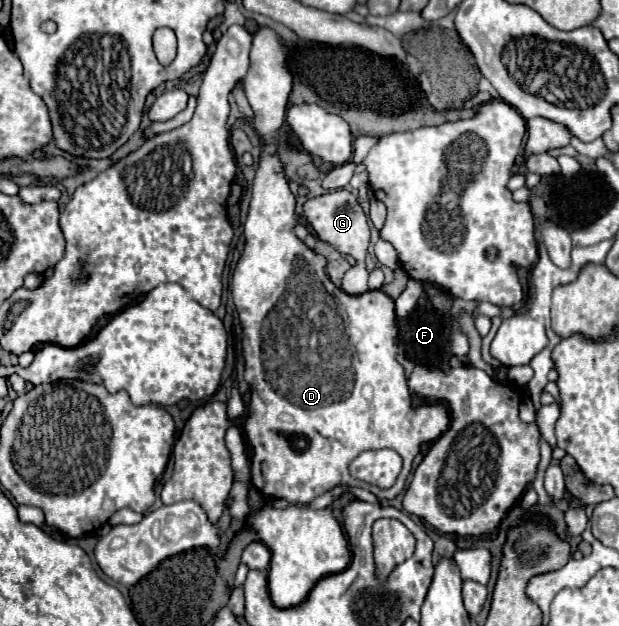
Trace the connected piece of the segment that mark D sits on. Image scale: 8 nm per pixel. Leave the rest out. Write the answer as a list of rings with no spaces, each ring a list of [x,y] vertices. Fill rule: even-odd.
[[[260,27],[258,33],[254,35],[254,43],[252,43],[250,69],[248,69],[248,73],[246,73],[246,77],[244,77],[244,93],[246,93],[246,97],[248,97],[248,103],[250,103],[252,111],[254,111],[254,127],[256,127],[260,139],[266,143],[266,153],[268,153],[268,155],[262,157],[262,161],[260,161],[260,165],[258,165],[258,169],[256,169],[256,179],[254,179],[254,187],[252,187],[252,199],[250,199],[248,217],[246,217],[246,223],[244,223],[246,247],[244,247],[244,253],[242,253],[242,257],[238,259],[236,269],[234,269],[234,275],[232,275],[232,299],[234,299],[236,311],[238,311],[238,317],[240,317],[240,325],[242,325],[242,357],[244,357],[244,367],[246,367],[246,369],[244,369],[244,379],[246,379],[246,383],[249,385],[251,396],[248,413],[246,413],[246,419],[244,419],[244,431],[246,431],[246,437],[248,437],[250,445],[254,447],[252,467],[250,467],[250,481],[252,481],[252,485],[254,485],[264,497],[274,497],[274,499],[284,499],[284,501],[288,501],[288,507],[284,507],[284,509],[274,509],[274,507],[270,507],[268,503],[264,503],[264,505],[258,509],[258,513],[248,515],[248,517],[244,519],[244,527],[250,529],[252,533],[256,533],[256,537],[258,537],[262,543],[266,543],[266,547],[268,547],[270,553],[272,553],[270,571],[268,571],[268,591],[270,591],[270,599],[272,599],[272,603],[274,603],[276,607],[280,607],[280,609],[300,605],[300,603],[306,599],[306,595],[310,593],[310,589],[312,589],[322,577],[344,571],[344,569],[350,565],[350,561],[352,561],[352,551],[350,551],[348,539],[346,539],[346,535],[342,533],[342,525],[340,525],[338,519],[334,517],[332,509],[330,509],[330,507],[326,507],[326,509],[318,509],[318,511],[310,511],[310,509],[308,509],[308,505],[314,501],[314,497],[318,497],[318,495],[330,491],[330,489],[336,487],[336,485],[362,487],[362,489],[372,491],[372,493],[378,495],[380,499],[394,499],[394,497],[402,495],[404,489],[406,489],[408,477],[410,477],[410,473],[412,473],[414,457],[420,453],[422,443],[434,443],[434,441],[436,441],[436,439],[448,429],[448,425],[450,425],[450,413],[448,413],[448,407],[444,407],[444,403],[440,403],[440,401],[434,401],[434,403],[430,403],[430,401],[422,401],[422,403],[416,405],[414,399],[412,399],[412,395],[410,395],[410,391],[408,391],[408,383],[406,383],[404,367],[402,367],[402,365],[398,363],[398,359],[396,359],[400,341],[398,341],[398,325],[396,325],[394,301],[392,301],[388,295],[384,295],[382,291],[366,291],[366,293],[362,293],[362,295],[358,295],[358,297],[352,297],[352,295],[344,293],[342,289],[338,289],[338,287],[330,281],[330,277],[326,275],[326,271],[324,271],[324,269],[326,269],[326,257],[314,253],[314,251],[312,251],[310,247],[306,247],[304,241],[300,241],[300,239],[296,237],[296,233],[294,233],[294,229],[296,229],[296,225],[298,225],[298,221],[296,221],[296,211],[294,211],[294,207],[296,207],[296,199],[294,199],[294,195],[290,193],[288,183],[286,183],[286,179],[284,179],[282,173],[280,173],[280,171],[282,171],[282,163],[280,163],[280,159],[274,157],[274,155],[270,155],[270,153],[276,149],[276,147],[272,145],[272,139],[276,137],[278,129],[284,125],[284,115],[286,115],[286,107],[288,107],[288,95],[290,95],[290,91],[292,91],[292,77],[290,77],[290,71],[288,71],[288,67],[286,67],[286,55],[288,55],[288,51],[286,51],[286,47],[278,41],[278,35],[276,35],[272,29],[268,29],[268,27]],[[280,413],[288,413],[288,415],[292,415],[294,421],[292,421],[292,423],[282,423],[282,421],[278,419]],[[294,437],[306,437],[306,441],[308,441],[306,449],[294,449],[294,447],[292,447]],[[386,447],[388,447],[388,449],[394,449],[394,451],[400,453],[402,459],[404,459],[402,473],[400,473],[400,477],[398,477],[398,481],[396,481],[394,487],[390,487],[390,489],[384,491],[384,489],[378,489],[378,487],[374,487],[374,485],[370,485],[370,483],[366,483],[366,481],[358,481],[358,479],[354,479],[354,477],[348,473],[348,465],[350,465],[350,461],[356,459],[362,451],[368,451],[368,449],[386,449]]]

